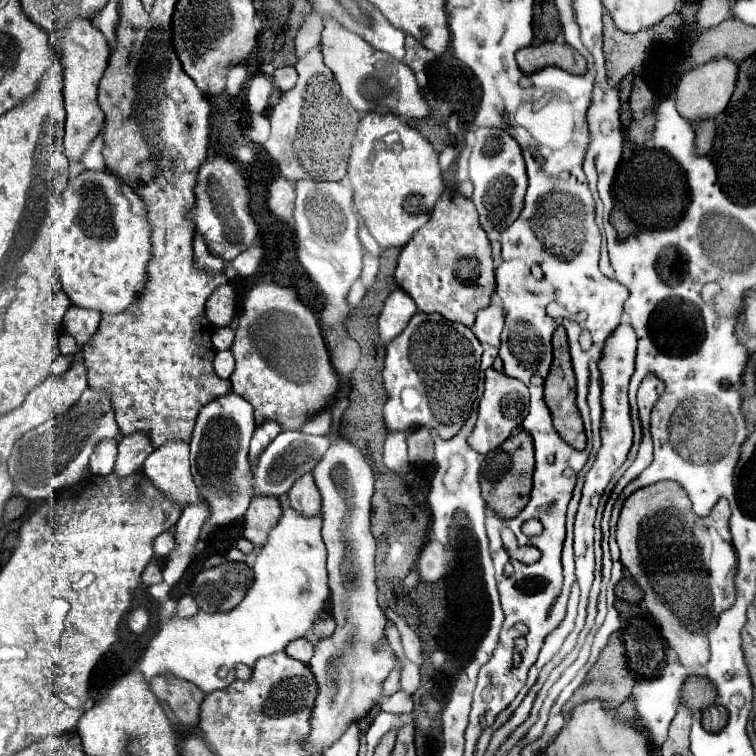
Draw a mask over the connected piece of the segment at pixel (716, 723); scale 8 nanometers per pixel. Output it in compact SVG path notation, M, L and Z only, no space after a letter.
M721 706L707 708L702 714L702 725L708 732L717 733L721 731L727 721L728 712Z

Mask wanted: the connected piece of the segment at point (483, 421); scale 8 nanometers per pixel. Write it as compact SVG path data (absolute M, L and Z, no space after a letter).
M488 369L484 395L480 399L480 409L478 409L478 423L468 437L470 447L478 453L488 453L488 451L496 449L498 445L502 445L512 435L514 429L520 429L522 419L526 417L526 411L528 411L528 403L530 403L530 395L528 395L526 385L522 385L514 377L508 377L506 373Z

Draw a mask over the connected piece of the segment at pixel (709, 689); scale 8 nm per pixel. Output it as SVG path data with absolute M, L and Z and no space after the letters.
M688 677L682 687L682 703L690 711L700 711L716 703L716 687L706 677Z

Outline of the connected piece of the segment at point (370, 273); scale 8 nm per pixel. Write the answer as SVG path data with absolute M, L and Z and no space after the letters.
M364 255L364 271L362 271L362 281L366 285L366 289L370 289L376 281L376 273L378 273L378 259L372 257L372 255Z

